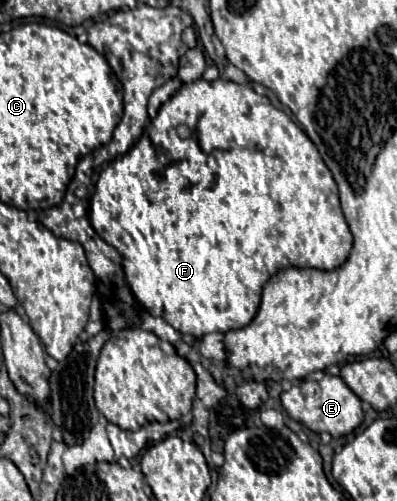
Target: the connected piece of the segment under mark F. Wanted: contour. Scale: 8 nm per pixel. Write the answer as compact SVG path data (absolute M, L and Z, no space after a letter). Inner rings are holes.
M198 79L192 85L184 85L170 101L166 101L160 107L156 119L152 119L137 142L126 155L116 157L102 167L96 183L96 193L90 201L88 219L96 233L104 237L104 241L108 241L112 247L116 247L118 253L122 255L126 281L140 307L144 307L144 311L148 311L150 315L156 317L162 315L176 331L184 335L188 333L194 337L202 337L206 333L226 333L230 329L246 327L258 311L258 299L264 283L276 271L288 267L314 267L320 271L332 271L344 265L344 261L348 259L352 249L352 233L342 215L338 187L330 169L324 165L316 145L308 139L308 135L284 111L276 109L268 97L254 93L250 87L242 87L224 79L216 81ZM180 127L186 127L186 135L180 133L182 131ZM198 131L214 135L216 145L204 149L204 145L198 141Z

